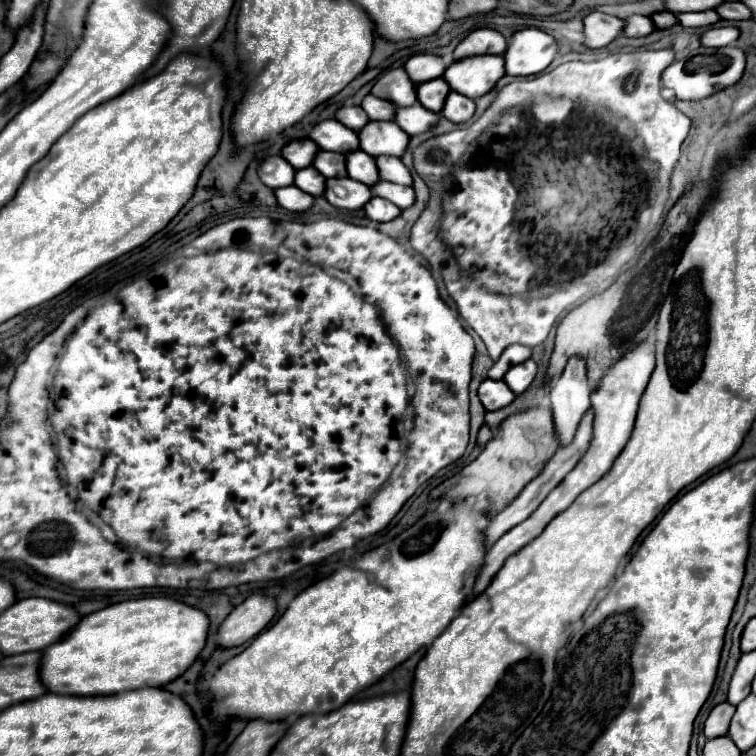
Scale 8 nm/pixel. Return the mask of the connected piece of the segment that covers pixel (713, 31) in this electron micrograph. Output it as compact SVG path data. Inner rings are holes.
M710 28L704 34L700 34L700 44L710 46L710 48L720 48L720 46L730 46L736 44L740 32L738 28Z

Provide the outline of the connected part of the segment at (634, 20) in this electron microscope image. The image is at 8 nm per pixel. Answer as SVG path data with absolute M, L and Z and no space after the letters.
M634 14L634 16L630 16L630 18L626 20L622 34L624 34L624 36L646 36L646 34L650 34L652 30L654 30L654 24L652 24L652 20L650 20L648 16L638 16L638 14Z

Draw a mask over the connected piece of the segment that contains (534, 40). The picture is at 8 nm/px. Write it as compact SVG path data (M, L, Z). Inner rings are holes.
M524 28L512 34L504 52L504 70L512 76L542 72L558 52L556 40L538 28Z

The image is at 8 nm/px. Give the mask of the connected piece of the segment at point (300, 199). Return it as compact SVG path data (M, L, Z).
M284 186L284 188L276 188L274 190L276 194L276 200L282 208L290 210L290 212L302 212L302 210L308 210L312 206L312 196L308 196L306 192L300 192L296 190L294 186Z

